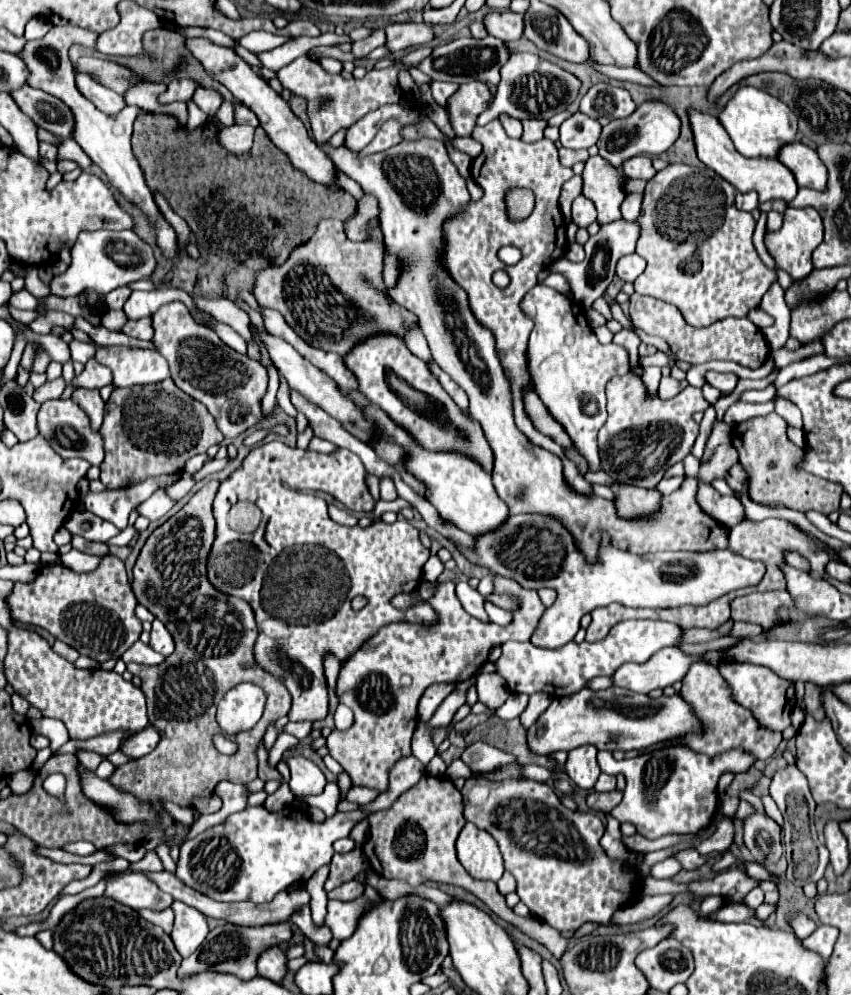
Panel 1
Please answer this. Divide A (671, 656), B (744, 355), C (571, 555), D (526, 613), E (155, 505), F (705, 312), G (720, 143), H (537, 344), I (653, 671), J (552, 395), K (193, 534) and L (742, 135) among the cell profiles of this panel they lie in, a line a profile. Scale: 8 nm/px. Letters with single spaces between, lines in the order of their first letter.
A I
B
C
D
E
F
G
H J
K
L

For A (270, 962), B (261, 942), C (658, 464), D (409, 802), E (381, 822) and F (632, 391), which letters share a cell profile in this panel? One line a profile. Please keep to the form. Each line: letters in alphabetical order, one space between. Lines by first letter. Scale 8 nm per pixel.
A
B
C F
D E

